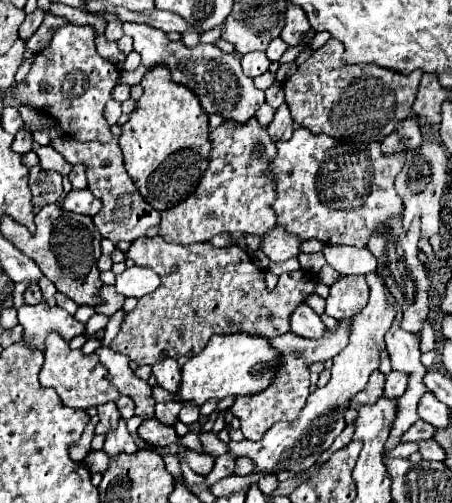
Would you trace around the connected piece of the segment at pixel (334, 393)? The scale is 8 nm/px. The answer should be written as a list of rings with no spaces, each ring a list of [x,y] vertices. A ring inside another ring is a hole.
[[[367,274],[367,282],[371,288],[371,296],[367,306],[353,316],[351,324],[351,334],[349,334],[349,346],[339,352],[333,358],[333,368],[331,368],[331,380],[323,388],[317,388],[315,392],[309,394],[307,404],[305,404],[305,414],[301,414],[299,420],[295,422],[280,421],[265,432],[265,438],[253,442],[253,440],[241,440],[241,442],[229,442],[229,454],[233,458],[237,456],[247,456],[255,462],[255,472],[267,470],[271,474],[279,470],[291,470],[299,472],[303,468],[309,468],[317,456],[321,456],[339,436],[339,432],[345,428],[345,418],[343,412],[347,408],[349,398],[363,390],[367,384],[367,378],[373,370],[379,368],[379,350],[385,348],[383,336],[391,328],[391,322],[395,318],[393,308],[385,300],[385,284],[377,274]],[[297,448],[299,452],[290,452]]]

